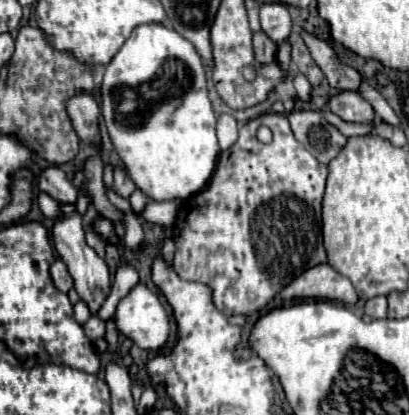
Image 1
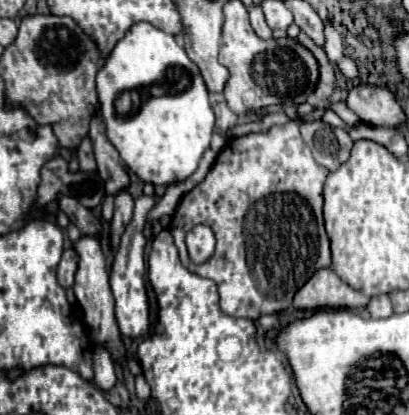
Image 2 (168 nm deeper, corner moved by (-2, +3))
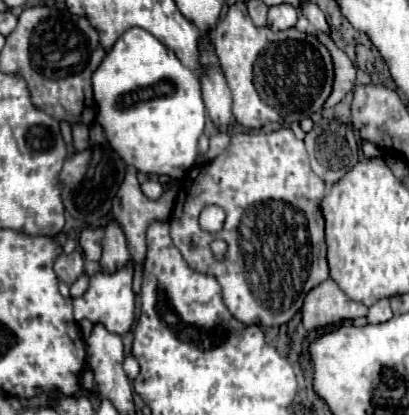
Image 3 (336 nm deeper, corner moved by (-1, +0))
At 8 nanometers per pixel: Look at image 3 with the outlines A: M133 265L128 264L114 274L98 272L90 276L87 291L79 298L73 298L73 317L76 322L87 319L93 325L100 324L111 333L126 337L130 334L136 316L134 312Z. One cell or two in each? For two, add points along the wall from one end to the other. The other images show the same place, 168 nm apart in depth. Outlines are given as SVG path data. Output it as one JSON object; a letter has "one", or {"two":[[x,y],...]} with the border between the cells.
{"A":"one"}

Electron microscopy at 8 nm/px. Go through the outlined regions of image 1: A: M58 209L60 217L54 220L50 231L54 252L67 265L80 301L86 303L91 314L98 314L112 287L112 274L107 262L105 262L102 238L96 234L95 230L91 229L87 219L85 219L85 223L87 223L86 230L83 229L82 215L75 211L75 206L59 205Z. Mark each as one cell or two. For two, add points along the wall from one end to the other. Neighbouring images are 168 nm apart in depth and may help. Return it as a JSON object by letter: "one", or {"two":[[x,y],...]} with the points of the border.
{"A":{"two":[[86,230],[85,241],[103,258]]}}

